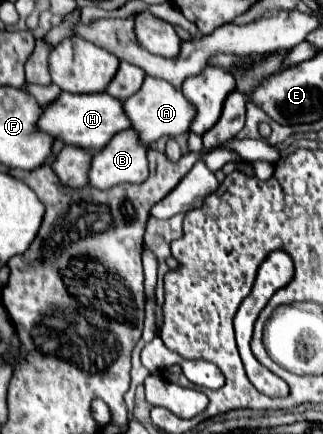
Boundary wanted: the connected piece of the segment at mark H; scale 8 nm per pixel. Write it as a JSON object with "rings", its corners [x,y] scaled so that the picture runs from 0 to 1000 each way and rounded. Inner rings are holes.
{"rings":[[[186,212],[186,221],[136,244],[130,267],[118,272],[118,300],[136,309],[161,309],[173,323],[235,336],[254,346],[303,350],[316,346],[353,309],[402,295],[402,276],[384,263],[378,235],[347,226],[328,212],[310,217],[217,217],[217,212]]]}

